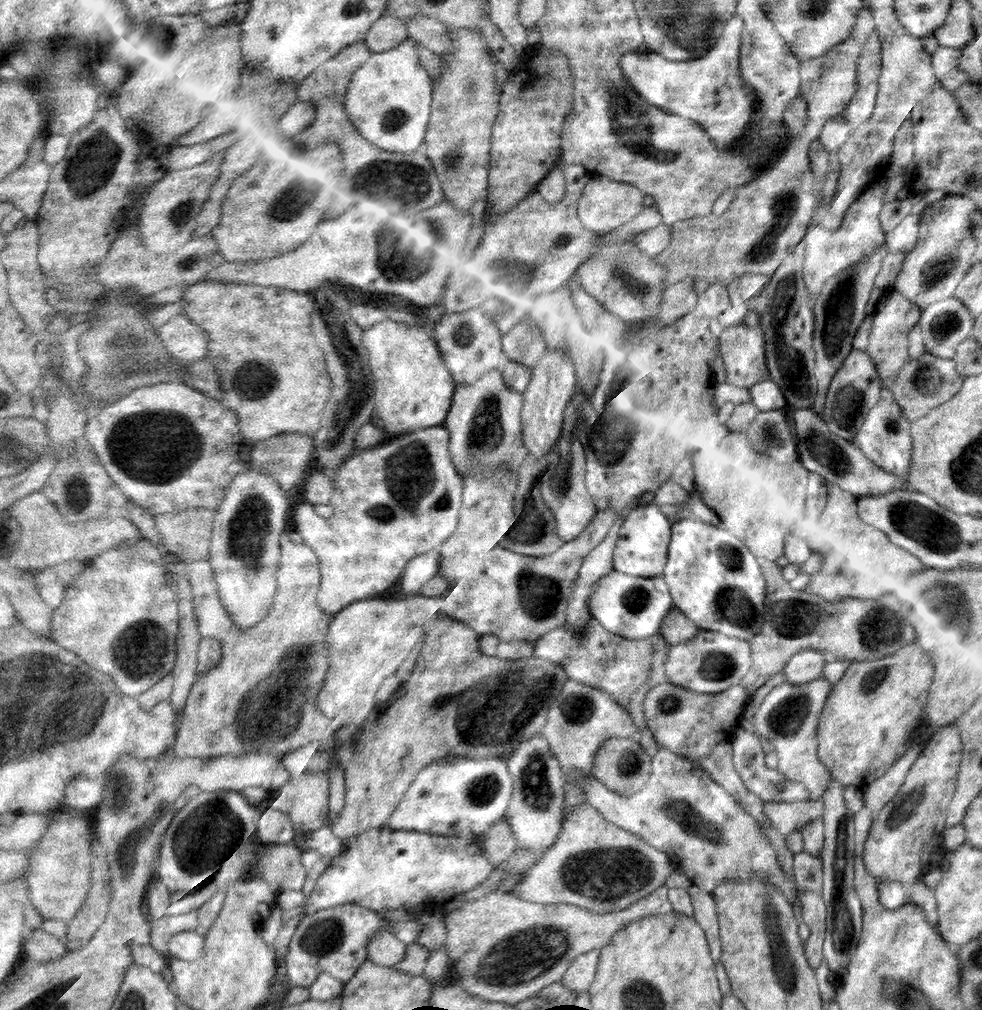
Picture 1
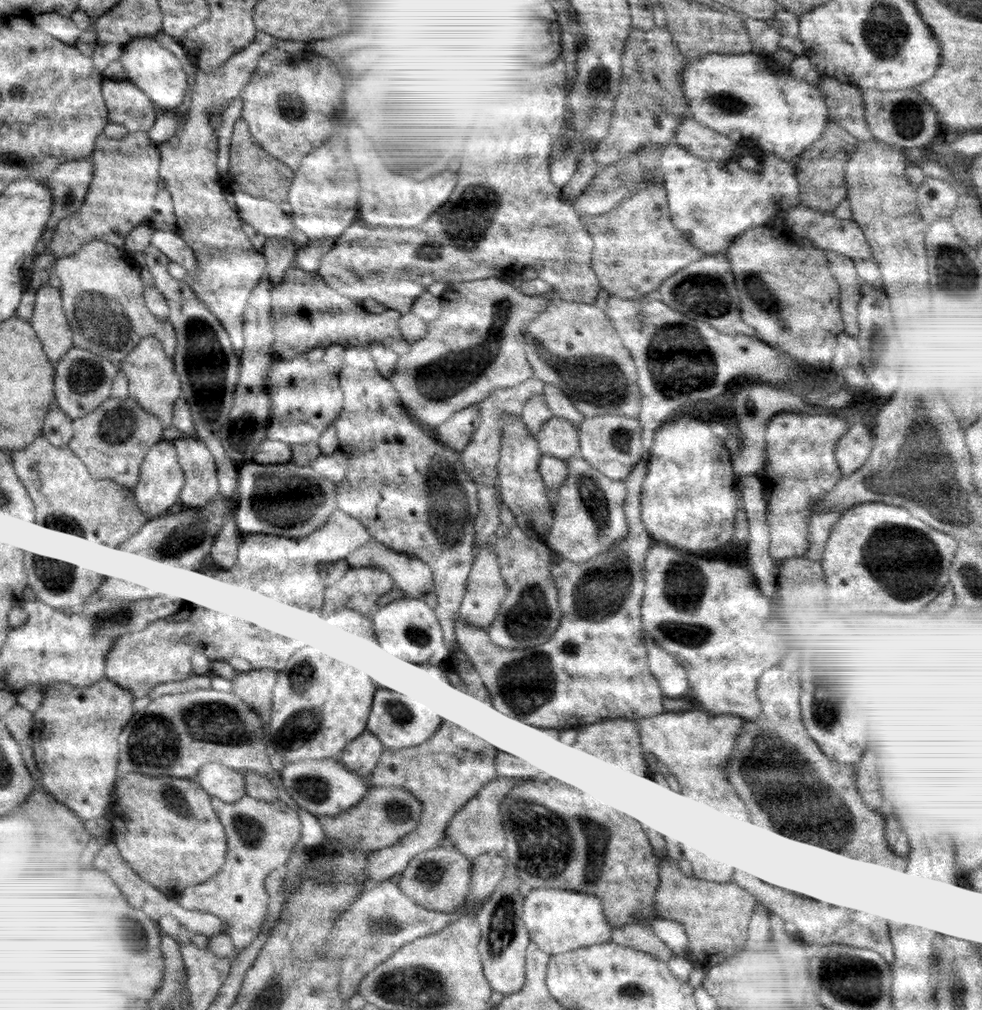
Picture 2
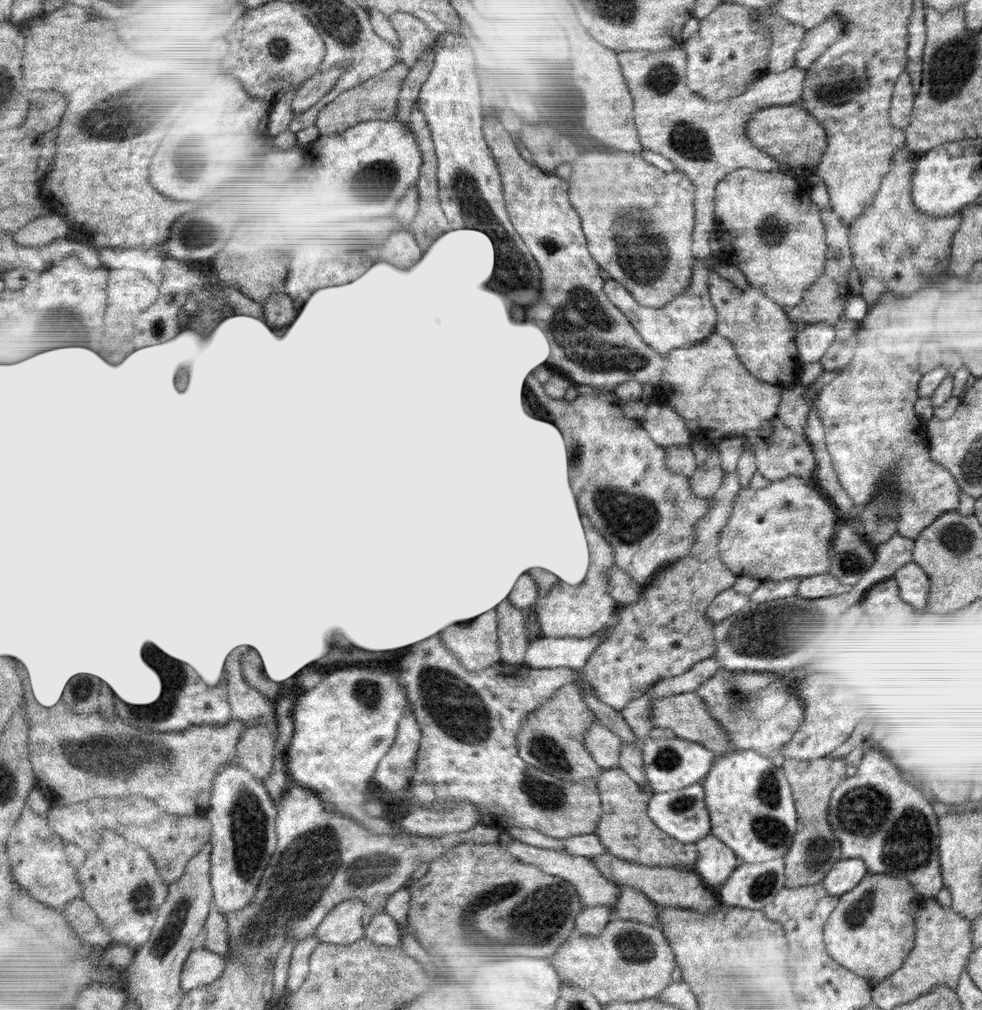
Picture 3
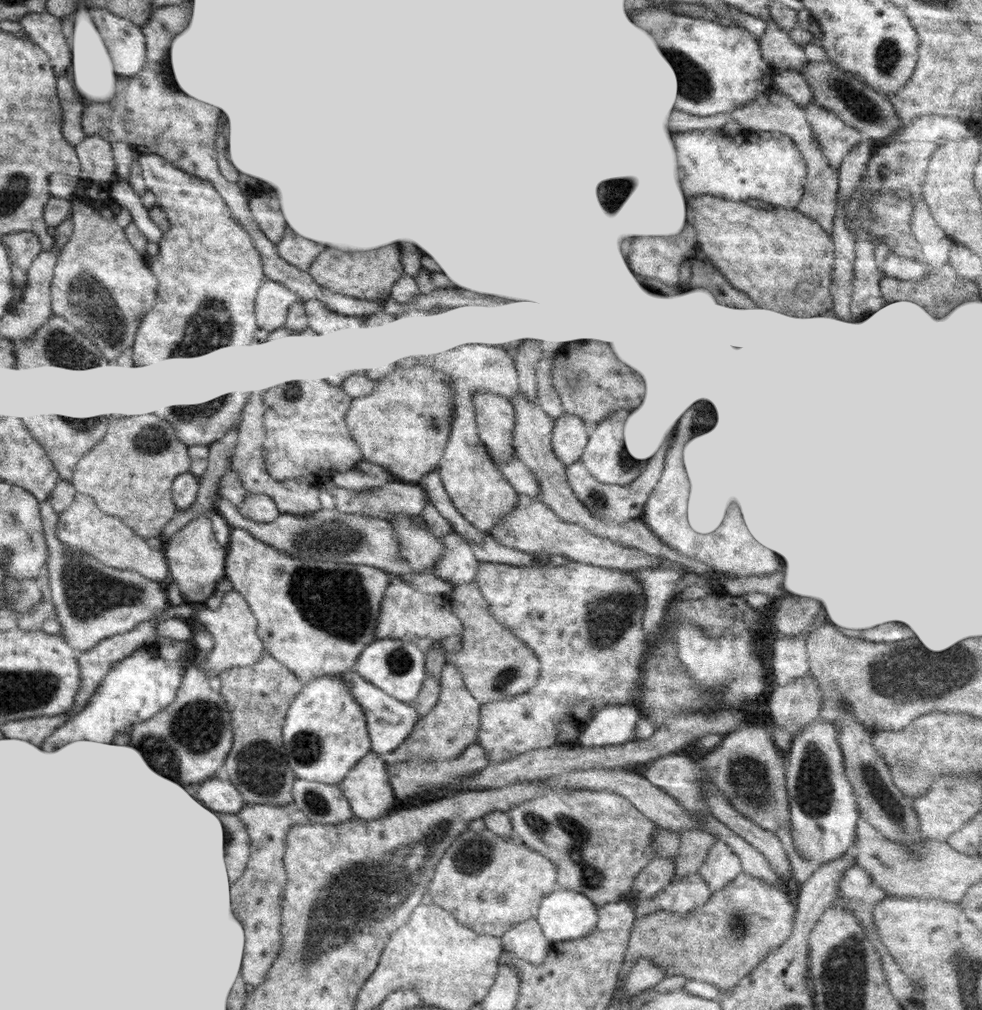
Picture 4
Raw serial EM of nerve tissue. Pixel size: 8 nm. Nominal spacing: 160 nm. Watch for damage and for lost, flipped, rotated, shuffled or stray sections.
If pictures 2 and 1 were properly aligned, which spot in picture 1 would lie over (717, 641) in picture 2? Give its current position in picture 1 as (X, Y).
(372, 521)

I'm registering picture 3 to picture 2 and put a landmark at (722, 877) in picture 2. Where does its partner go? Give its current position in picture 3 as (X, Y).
(334, 937)

